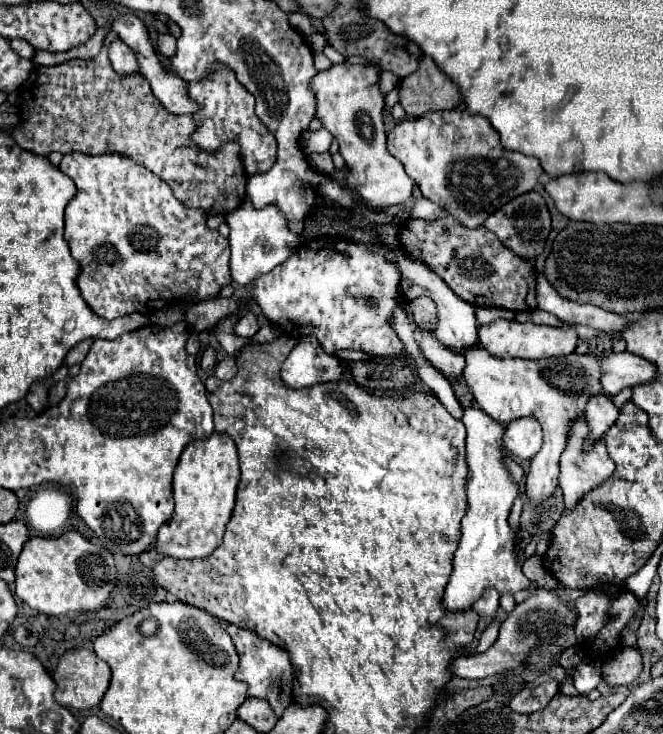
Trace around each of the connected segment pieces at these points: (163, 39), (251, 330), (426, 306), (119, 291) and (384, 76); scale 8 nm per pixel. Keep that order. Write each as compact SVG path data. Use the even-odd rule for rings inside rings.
M159 35L159 39L157 39L157 47L159 47L161 55L165 55L165 57L173 57L175 51L177 51L175 37L173 37L173 35Z
M247 311L245 317L241 317L241 321L237 321L237 325L235 325L235 333L239 337L251 339L257 331L259 331L259 325L257 325L257 319L255 319L255 315L251 311Z
M419 297L411 301L411 309L415 315L417 327L425 331L435 331L437 329L437 309L435 303L429 297Z
M67 153L61 159L59 169L69 175L77 187L77 195L65 209L65 241L71 249L71 255L81 265L81 275L77 287L87 305L103 319L111 321L133 311L157 311L167 305L171 299L199 297L201 301L217 299L221 287L229 285L233 279L229 275L229 241L221 237L219 231L207 227L207 213L201 209L185 207L171 191L171 187L141 167L125 155L85 155L85 153ZM141 289L157 289L153 299L147 291L141 295Z
M381 71L381 91L389 93L399 83L399 77L393 71Z

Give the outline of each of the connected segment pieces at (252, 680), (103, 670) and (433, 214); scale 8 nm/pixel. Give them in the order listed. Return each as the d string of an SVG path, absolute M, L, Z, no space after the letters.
M223 623L227 633L231 635L239 657L241 657L241 669L237 673L239 681L245 681L249 685L249 695L251 697L265 697L269 701L269 705L273 707L273 711L277 715L283 713L285 707L289 707L293 703L293 669L291 669L291 661L287 651L267 643L265 639L259 639L253 631L243 631L241 627L229 627L229 623Z
M71 649L59 659L59 665L55 669L53 679L57 683L57 691L55 691L57 703L63 707L69 707L69 709L83 711L83 709L93 709L101 703L101 699L109 687L111 671L109 671L109 665L103 659L99 659L93 651Z
M419 197L419 199L415 199L415 203L413 203L413 209L409 211L409 219L435 221L435 219L439 217L439 211L441 211L441 209L439 209L439 207L437 207L433 201Z

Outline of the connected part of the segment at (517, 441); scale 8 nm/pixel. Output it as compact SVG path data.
M521 417L507 425L503 441L505 441L505 447L515 457L527 461L527 459L533 459L535 453L539 453L543 443L543 429L539 427L537 419Z

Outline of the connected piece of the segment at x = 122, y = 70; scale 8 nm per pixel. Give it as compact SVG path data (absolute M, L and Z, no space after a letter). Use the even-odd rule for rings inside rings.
M117 39L115 43L111 43L111 47L109 47L109 59L111 59L111 65L113 65L115 73L121 75L121 77L139 73L139 63L137 63L135 53L121 39Z

